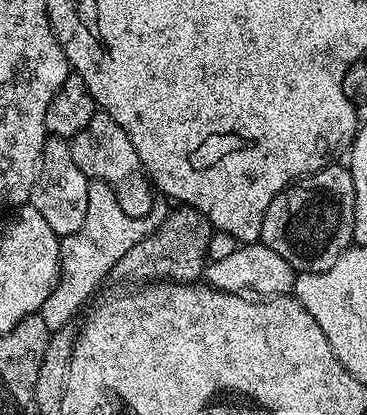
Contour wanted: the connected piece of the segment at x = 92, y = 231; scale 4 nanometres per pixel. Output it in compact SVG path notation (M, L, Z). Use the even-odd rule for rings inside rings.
M103 181L89 182L85 222L74 235L61 238L59 279L38 314L50 333L71 324L74 315L91 297L96 287L107 280L108 273L114 264L118 263L118 259L122 259L135 243L141 242L163 223L168 214L168 207L161 202L154 202L145 216L134 218L122 211L113 186Z

